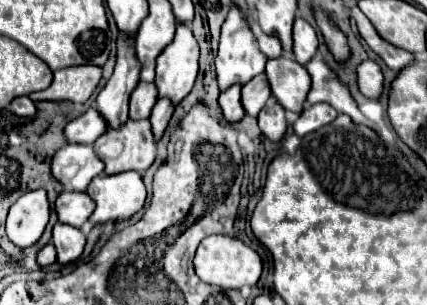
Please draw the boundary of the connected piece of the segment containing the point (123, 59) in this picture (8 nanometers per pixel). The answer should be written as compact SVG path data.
M119 34L115 72L95 100L95 108L103 116L107 130L117 130L127 122L127 104L137 86L137 74L139 60L135 56L135 42Z

